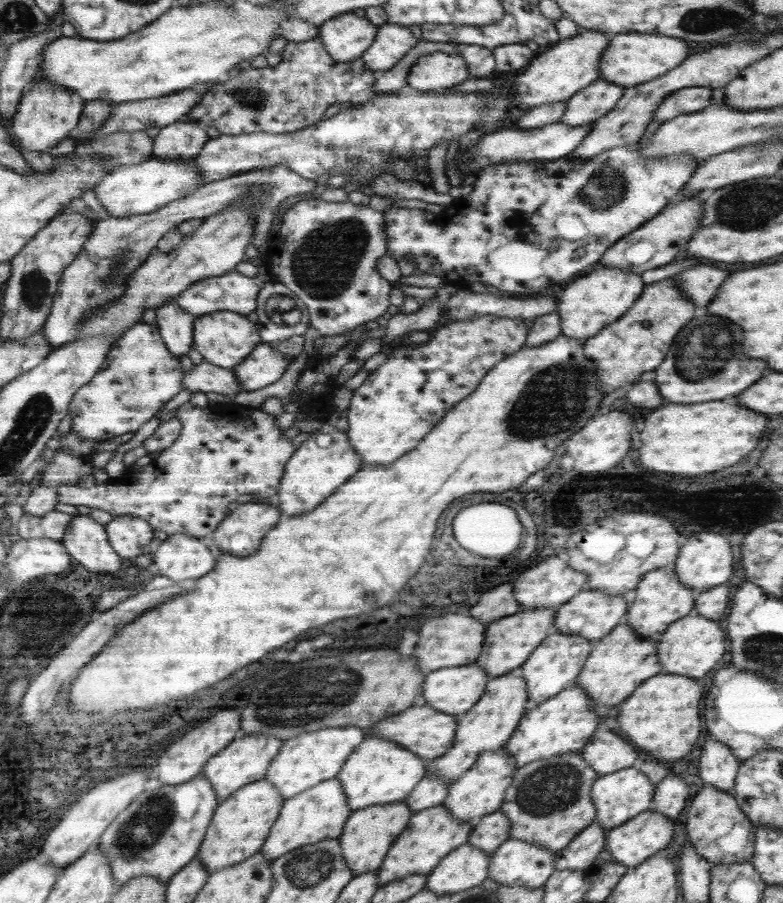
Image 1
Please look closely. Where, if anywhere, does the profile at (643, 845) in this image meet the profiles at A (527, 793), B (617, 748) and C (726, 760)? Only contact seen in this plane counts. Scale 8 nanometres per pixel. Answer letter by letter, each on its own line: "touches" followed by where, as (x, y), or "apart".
A: apart
B: apart
C: apart

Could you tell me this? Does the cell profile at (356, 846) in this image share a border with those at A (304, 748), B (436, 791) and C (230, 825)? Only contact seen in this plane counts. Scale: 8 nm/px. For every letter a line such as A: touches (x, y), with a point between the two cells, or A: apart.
A: apart
B: touches (407, 806)
C: apart

